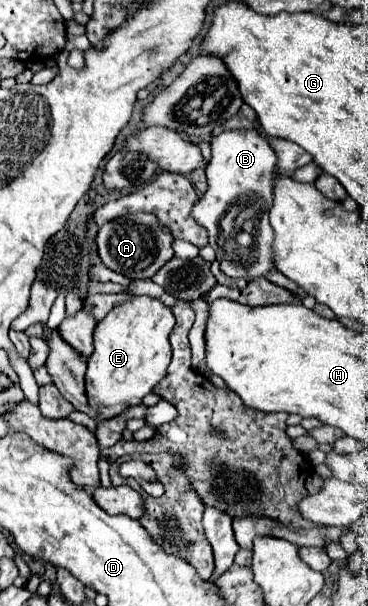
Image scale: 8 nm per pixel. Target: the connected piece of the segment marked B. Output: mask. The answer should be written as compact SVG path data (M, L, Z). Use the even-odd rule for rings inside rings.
M255 129L223 131L211 139L213 157L207 165L207 193L193 209L193 217L209 233L209 245L217 253L221 271L229 277L257 279L271 269L269 209L273 205L273 179L277 177L277 155Z

